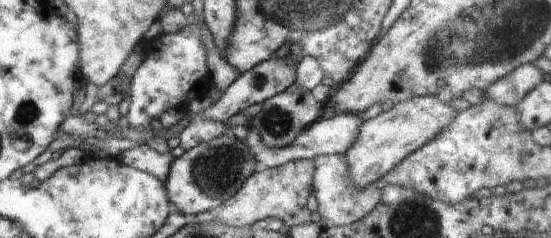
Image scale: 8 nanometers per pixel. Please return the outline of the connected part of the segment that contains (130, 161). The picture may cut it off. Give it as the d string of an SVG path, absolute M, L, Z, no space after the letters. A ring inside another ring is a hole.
M144 144L135 146L131 150L125 150L125 152L119 152L117 158L131 168L153 174L161 182L165 182L174 160L170 152L161 154Z

